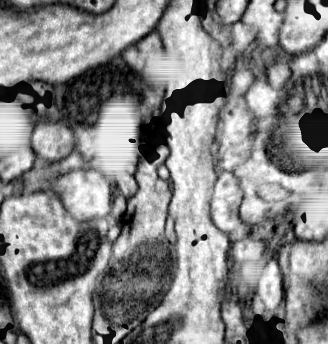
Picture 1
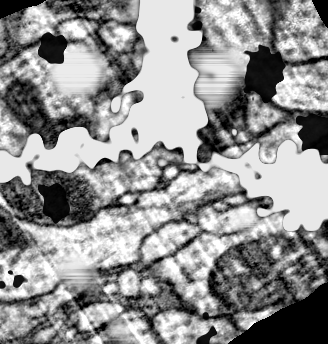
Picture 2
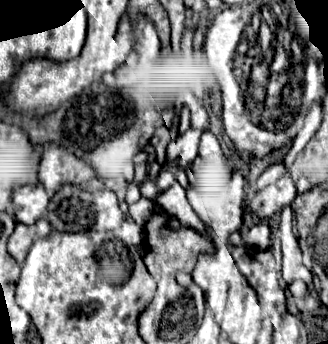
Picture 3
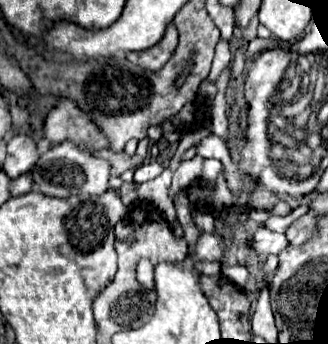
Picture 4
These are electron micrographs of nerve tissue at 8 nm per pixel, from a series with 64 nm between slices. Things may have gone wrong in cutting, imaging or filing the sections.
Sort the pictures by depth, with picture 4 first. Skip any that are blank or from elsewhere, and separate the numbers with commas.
4, 3, 2, 1

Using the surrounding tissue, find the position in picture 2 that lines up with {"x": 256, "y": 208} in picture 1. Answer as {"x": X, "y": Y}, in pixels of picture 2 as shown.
{"x": 167, "y": 271}

